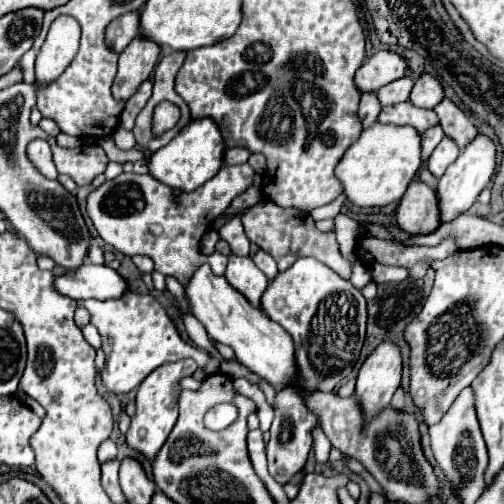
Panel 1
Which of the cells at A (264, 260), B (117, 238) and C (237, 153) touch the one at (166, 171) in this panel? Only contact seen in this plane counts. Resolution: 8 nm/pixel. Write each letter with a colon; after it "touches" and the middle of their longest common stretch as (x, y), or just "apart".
A: apart
B: touches (202, 183)
C: touches (224, 155)

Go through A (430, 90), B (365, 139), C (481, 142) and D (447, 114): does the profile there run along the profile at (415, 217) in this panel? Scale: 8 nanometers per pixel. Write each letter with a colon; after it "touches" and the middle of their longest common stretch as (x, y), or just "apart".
A: apart
B: touches (405, 191)
C: touches (438, 207)
D: apart

